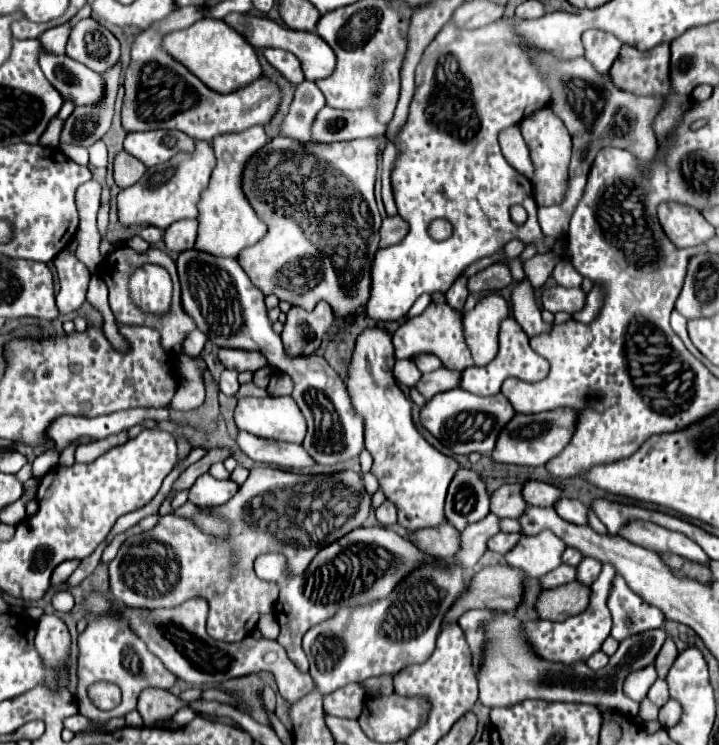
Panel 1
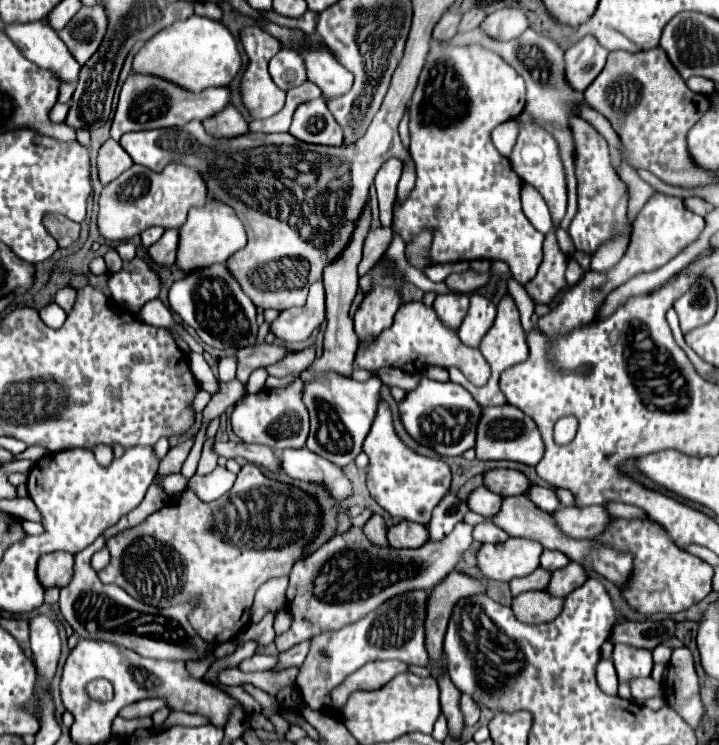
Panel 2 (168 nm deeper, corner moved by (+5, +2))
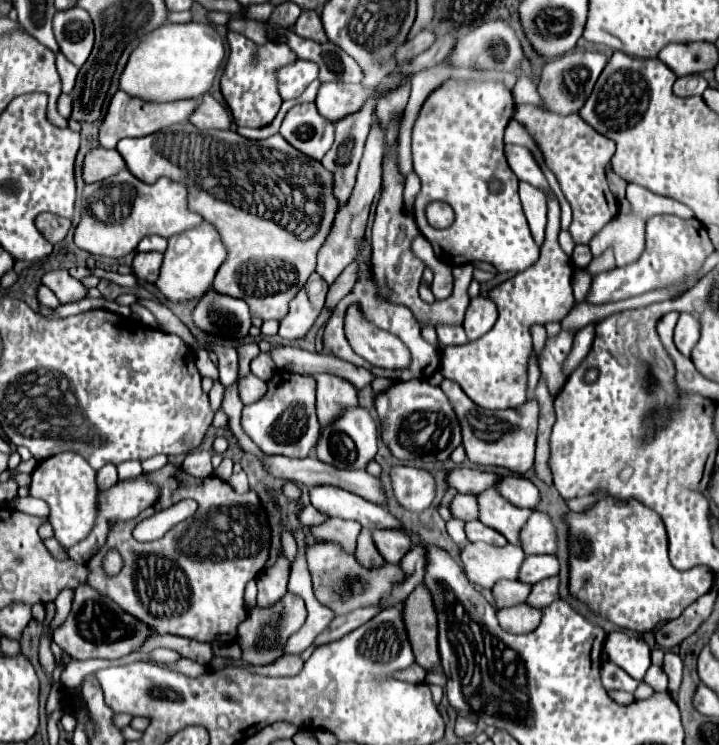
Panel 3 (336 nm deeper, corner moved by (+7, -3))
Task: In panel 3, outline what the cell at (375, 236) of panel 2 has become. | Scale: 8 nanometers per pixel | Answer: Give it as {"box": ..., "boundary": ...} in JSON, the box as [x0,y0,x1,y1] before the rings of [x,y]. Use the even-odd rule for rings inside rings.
{"box":[325,263,357,309],"boundary":[[[351,263],[341,273],[341,277],[337,277],[337,281],[333,281],[333,285],[329,287],[329,293],[327,293],[327,299],[325,299],[327,301],[325,307],[327,309],[333,309],[353,289],[355,281],[357,281],[357,263]]]}

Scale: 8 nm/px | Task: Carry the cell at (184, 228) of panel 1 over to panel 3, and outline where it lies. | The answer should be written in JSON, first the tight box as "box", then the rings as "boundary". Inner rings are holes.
{"box":[131,253,163,283],"boundary":[[[137,253],[131,265],[131,271],[135,277],[147,281],[147,283],[155,283],[159,277],[159,267],[161,267],[163,255],[161,253]]]}

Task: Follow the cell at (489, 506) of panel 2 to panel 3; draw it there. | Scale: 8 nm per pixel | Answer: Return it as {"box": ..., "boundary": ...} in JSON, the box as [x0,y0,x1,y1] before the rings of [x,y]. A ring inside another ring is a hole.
{"box":[449,495,479,521],"boundary":[[[455,495],[449,509],[451,509],[451,515],[461,521],[473,521],[479,515],[477,499],[473,495]]]}

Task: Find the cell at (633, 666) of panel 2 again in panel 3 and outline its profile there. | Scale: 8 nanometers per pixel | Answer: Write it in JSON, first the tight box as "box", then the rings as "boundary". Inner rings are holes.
{"box":[603,631,651,681],"boundary":[[[623,631],[609,633],[605,637],[603,649],[609,655],[609,661],[619,665],[623,671],[627,671],[637,681],[641,681],[645,677],[645,673],[651,665],[649,645],[643,639],[631,637]]]}

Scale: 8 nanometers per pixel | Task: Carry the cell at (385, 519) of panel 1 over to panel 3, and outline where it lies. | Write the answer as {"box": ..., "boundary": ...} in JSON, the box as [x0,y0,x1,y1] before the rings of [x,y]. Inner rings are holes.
{"box":[355,529,385,567],"boundary":[[[369,529],[361,531],[359,541],[357,541],[357,549],[355,549],[355,557],[365,567],[381,567],[381,565],[385,565],[385,559],[379,555],[379,551],[373,545]]]}

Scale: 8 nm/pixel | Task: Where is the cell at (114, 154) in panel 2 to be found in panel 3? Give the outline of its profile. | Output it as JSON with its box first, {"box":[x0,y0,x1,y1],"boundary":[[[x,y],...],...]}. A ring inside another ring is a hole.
{"box":[83,147,125,183],"boundary":[[[95,147],[85,155],[83,161],[83,181],[85,183],[97,183],[103,181],[115,173],[119,173],[125,167],[123,157],[117,149],[103,149]]]}

